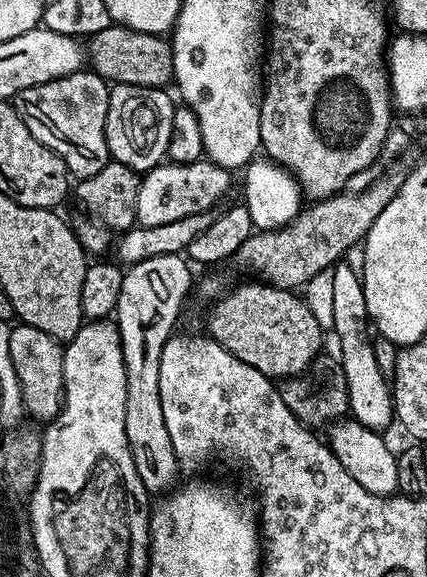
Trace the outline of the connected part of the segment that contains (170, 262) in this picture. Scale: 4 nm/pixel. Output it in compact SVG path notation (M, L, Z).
M179 254L150 256L150 260L142 260L138 264L127 267L124 270L122 290L118 295L114 315L122 344L122 360L126 364L126 440L130 448L130 456L134 456L134 468L138 468L138 476L149 492L156 492L156 490L168 492L177 485L176 453L174 444L170 440L170 432L166 432L166 419L162 416L162 400L158 396L158 367L162 364L162 348L166 348L166 340L171 338L177 329L176 321L180 318L184 297L192 286L191 268L193 269Z

